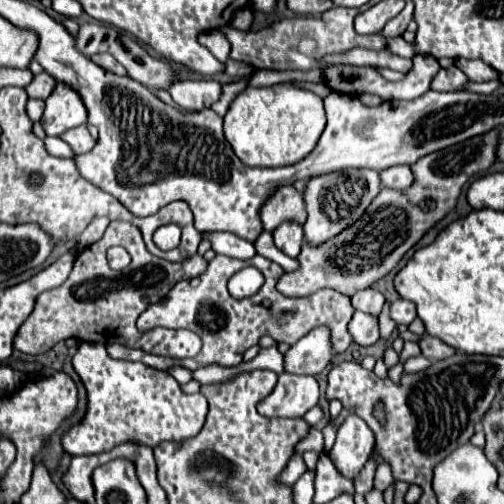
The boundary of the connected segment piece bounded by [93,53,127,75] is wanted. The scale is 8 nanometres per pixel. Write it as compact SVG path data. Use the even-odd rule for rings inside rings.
M107 53L95 55L93 61L95 61L99 67L103 67L103 69L115 73L115 75L127 75L127 71L123 69L123 65L119 65L119 61L115 61L115 57L111 57L111 55L107 55Z

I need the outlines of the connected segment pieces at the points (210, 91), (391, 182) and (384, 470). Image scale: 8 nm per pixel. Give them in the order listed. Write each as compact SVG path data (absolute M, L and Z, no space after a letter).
M187 79L177 81L169 87L169 93L175 103L189 111L201 111L219 101L223 89L219 81L213 79Z
M399 165L399 167L391 167L391 169L385 169L381 173L381 183L383 187L389 187L389 189L397 189L397 191L403 191L407 187L413 185L413 173L407 165Z
M386 462L380 464L375 473L374 488L384 492L393 482L390 465Z

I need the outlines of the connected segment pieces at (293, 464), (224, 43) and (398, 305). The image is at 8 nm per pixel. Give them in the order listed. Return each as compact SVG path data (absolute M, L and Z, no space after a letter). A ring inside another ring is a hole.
M295 453L295 457L289 461L289 465L287 465L283 477L279 477L279 481L283 481L285 485L291 485L291 483L295 483L305 471L307 471L307 465L305 465L301 453Z
M207 31L203 33L203 37L199 37L199 41L203 41L203 45L221 61L225 63L229 59L229 41L221 31Z
M399 299L399 301L391 303L391 317L395 319L395 323L409 325L417 317L417 307L415 307L415 303L411 303L407 299Z

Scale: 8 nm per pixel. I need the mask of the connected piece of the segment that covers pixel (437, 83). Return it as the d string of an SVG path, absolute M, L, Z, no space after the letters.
M449 67L449 69L441 69L435 75L431 89L433 91L457 91L465 81L467 81L467 75L461 69Z

